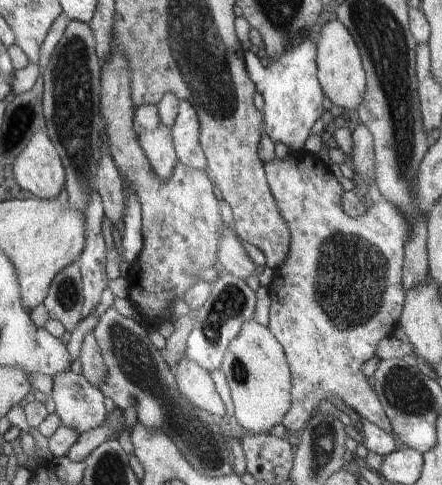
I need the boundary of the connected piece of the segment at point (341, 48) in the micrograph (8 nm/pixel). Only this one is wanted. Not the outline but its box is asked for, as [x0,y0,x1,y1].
[316,18,366,110]

